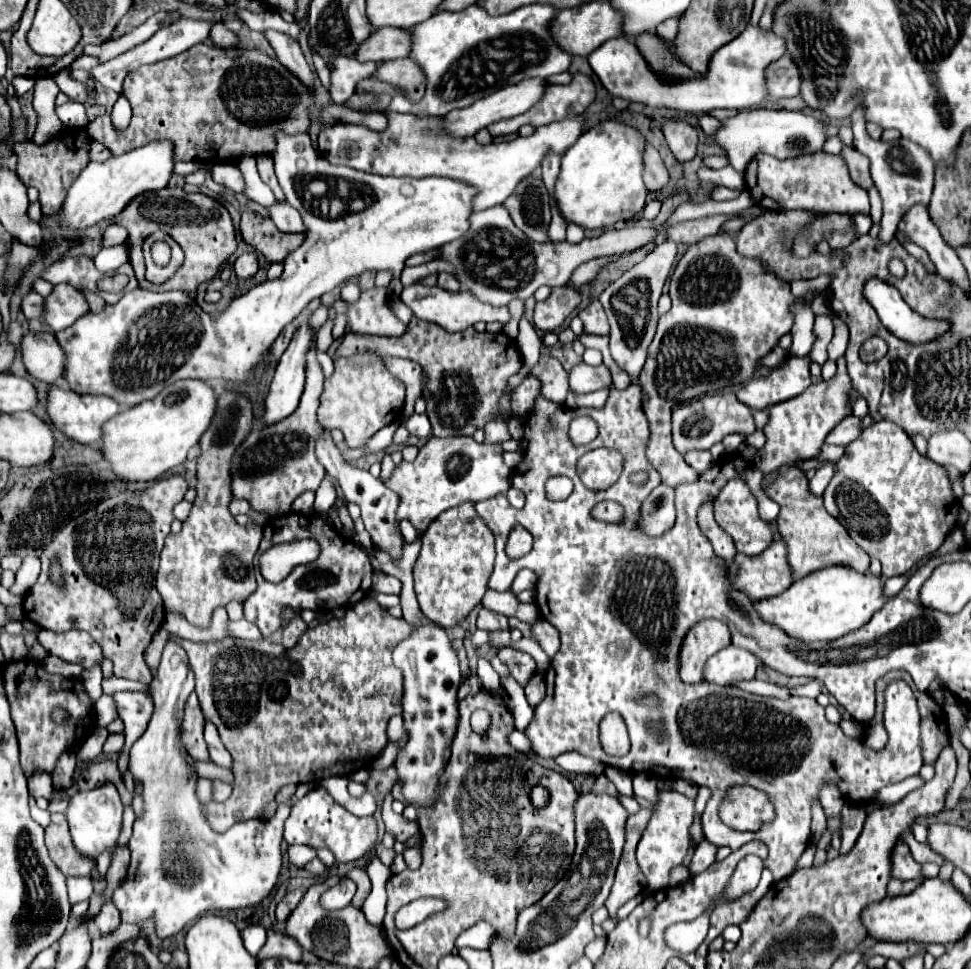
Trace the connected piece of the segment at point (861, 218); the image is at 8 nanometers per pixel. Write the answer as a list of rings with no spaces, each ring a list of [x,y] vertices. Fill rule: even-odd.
[[[841,213],[821,215],[807,233],[801,233],[795,239],[793,253],[797,257],[807,257],[821,239],[827,239],[832,250],[845,248],[853,239],[869,233],[871,225],[871,217],[865,213],[857,213],[853,219]]]

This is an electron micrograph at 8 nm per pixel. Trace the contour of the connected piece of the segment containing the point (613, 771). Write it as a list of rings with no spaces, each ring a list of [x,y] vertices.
[[[608,766],[604,770],[604,774],[615,785],[620,794],[629,797],[634,795],[631,772]]]

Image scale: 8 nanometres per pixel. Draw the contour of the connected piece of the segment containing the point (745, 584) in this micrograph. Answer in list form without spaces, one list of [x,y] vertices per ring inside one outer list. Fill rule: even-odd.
[[[777,537],[761,555],[747,557],[737,553],[735,563],[727,565],[727,569],[739,589],[743,589],[753,601],[775,597],[795,583],[787,561],[787,545],[781,537]]]

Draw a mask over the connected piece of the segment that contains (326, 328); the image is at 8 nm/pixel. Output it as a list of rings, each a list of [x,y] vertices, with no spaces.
[[[327,319],[327,321],[321,325],[321,329],[317,331],[317,351],[326,352],[329,345],[331,345],[331,329],[333,329],[333,323],[335,323],[335,319]]]

